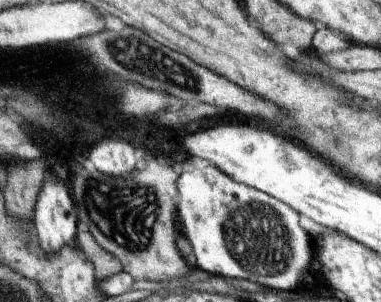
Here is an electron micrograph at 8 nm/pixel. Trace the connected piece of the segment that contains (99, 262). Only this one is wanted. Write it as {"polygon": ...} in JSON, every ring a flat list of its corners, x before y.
{"polygon":[[80,221,77,222,74,242,84,252,84,256,92,262,95,284,122,271,116,256,102,250,102,246,98,246,98,242,90,236,85,224,80,224]]}

